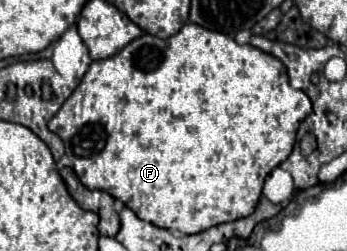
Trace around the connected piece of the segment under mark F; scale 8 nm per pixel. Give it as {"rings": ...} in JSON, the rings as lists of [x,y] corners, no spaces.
{"rings":[[[189,22],[167,40],[161,40],[151,34],[143,34],[137,40],[129,42],[115,56],[91,62],[81,84],[73,90],[73,94],[61,106],[61,110],[49,120],[49,130],[55,132],[63,140],[65,154],[73,162],[73,170],[85,188],[109,192],[113,198],[121,200],[129,210],[133,210],[141,220],[147,220],[153,226],[179,232],[179,234],[199,234],[203,230],[209,230],[211,226],[241,220],[253,214],[261,198],[261,190],[263,190],[263,182],[267,174],[287,160],[287,156],[291,154],[295,146],[297,128],[309,112],[311,112],[311,100],[307,98],[305,92],[291,90],[285,66],[275,56],[265,54],[259,48],[253,48],[249,44],[241,46],[233,38],[221,32],[213,32],[213,30],[207,30]]]}

